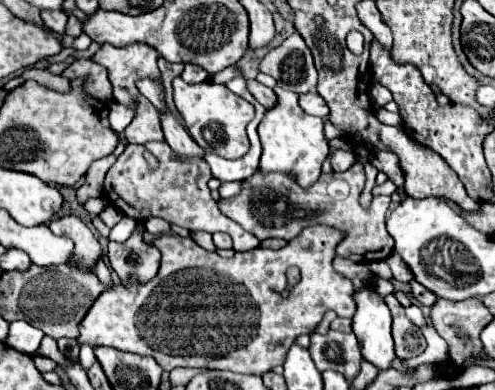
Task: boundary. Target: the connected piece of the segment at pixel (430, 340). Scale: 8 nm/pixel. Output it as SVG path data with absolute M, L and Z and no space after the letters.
M427 323L421 331L423 331L423 335L425 335L425 339L427 339L427 349L425 349L425 353L423 353L423 355L405 360L407 370L410 370L422 363L438 365L441 361L445 361L445 359L447 359L447 355L445 355L447 345L445 345L445 341L435 333L435 329L431 327L431 323Z

